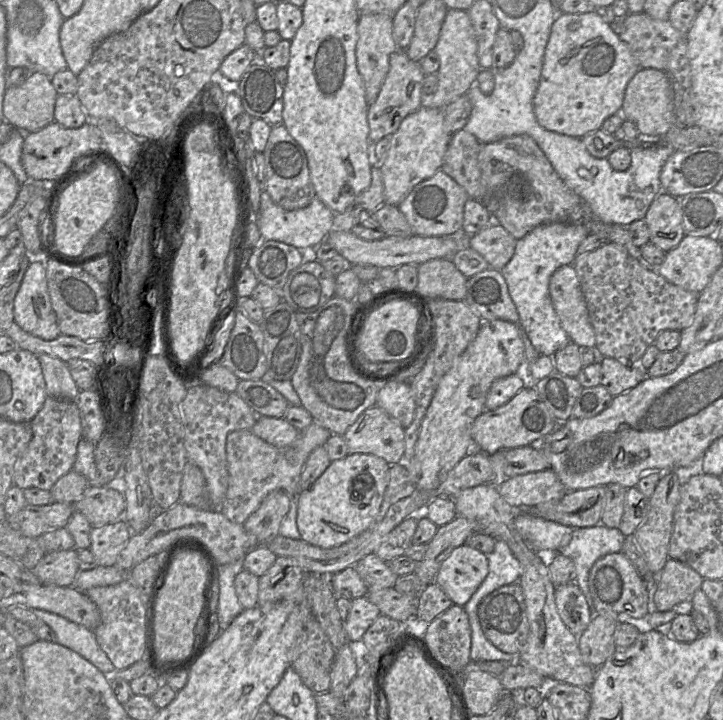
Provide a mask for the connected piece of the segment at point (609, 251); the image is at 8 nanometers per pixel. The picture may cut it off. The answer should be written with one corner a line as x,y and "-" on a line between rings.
605,243
591,252
582,255
576,253
573,266
580,281
590,322
595,332
595,347
604,357
638,364
646,349
654,345
660,332
664,330
682,331
693,320
699,294
670,283
656,270
646,269
618,244

